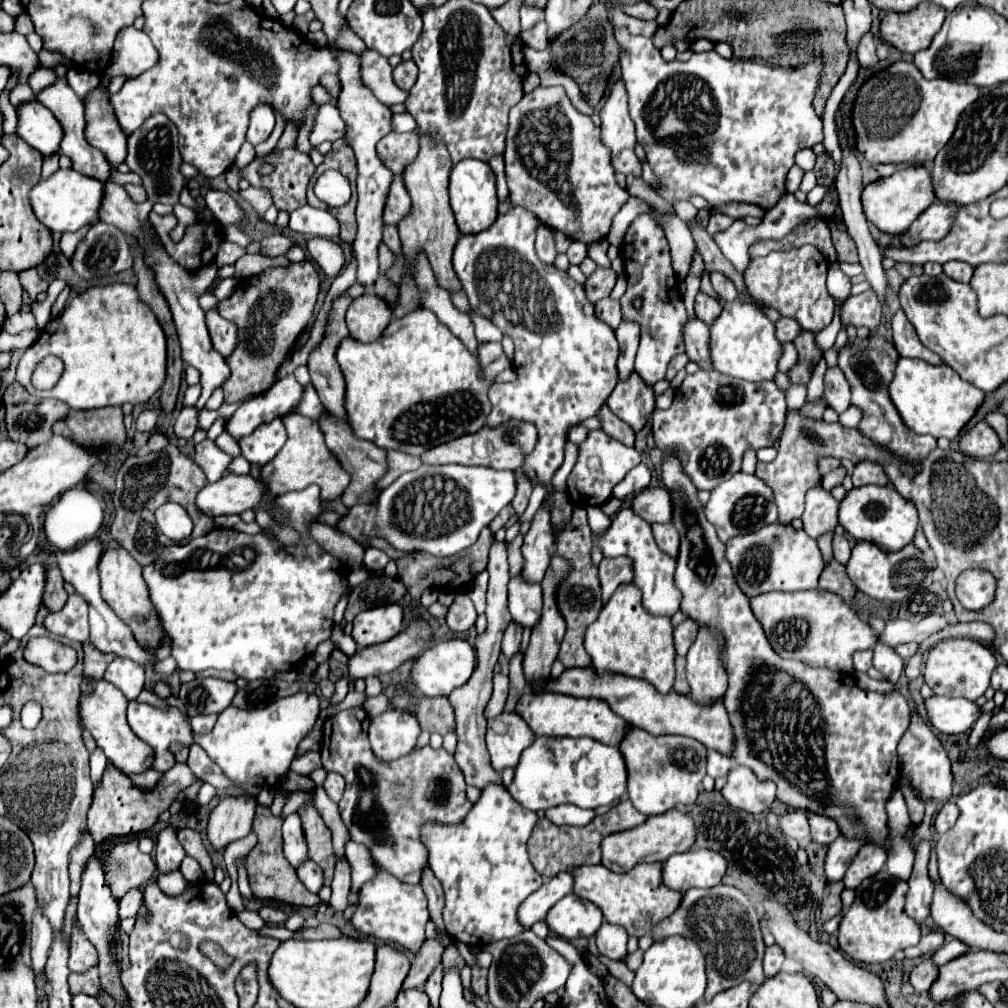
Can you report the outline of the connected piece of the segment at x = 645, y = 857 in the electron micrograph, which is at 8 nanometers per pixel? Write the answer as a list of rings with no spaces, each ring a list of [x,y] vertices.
[[[670,809],[662,815],[648,817],[642,825],[628,829],[626,833],[612,833],[602,841],[602,865],[612,869],[614,873],[626,873],[634,869],[634,865],[650,863],[650,861],[666,861],[674,853],[684,853],[694,845],[696,829],[694,821],[690,821],[688,813],[678,809]]]

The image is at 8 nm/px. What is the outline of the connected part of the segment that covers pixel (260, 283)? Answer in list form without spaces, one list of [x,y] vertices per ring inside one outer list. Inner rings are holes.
[[[310,261],[290,263],[288,267],[266,269],[242,279],[236,291],[218,303],[218,313],[238,325],[238,349],[226,359],[230,377],[224,381],[224,401],[238,403],[250,395],[264,393],[276,383],[276,371],[290,355],[292,345],[306,329],[318,297],[318,271]]]

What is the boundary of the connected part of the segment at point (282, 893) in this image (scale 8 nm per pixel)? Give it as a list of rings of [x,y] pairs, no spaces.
[[[258,805],[256,809],[256,817],[254,817],[254,823],[252,823],[252,831],[256,833],[258,837],[258,843],[256,847],[246,855],[246,861],[244,861],[244,867],[246,867],[246,873],[248,873],[248,881],[250,881],[250,889],[254,893],[254,897],[258,899],[278,899],[278,901],[284,901],[284,903],[290,903],[290,905],[306,905],[306,907],[312,907],[312,905],[318,905],[320,903],[320,897],[318,895],[312,895],[298,879],[296,871],[290,867],[290,863],[284,859],[282,855],[282,817],[274,817],[270,813],[270,807],[266,805]]]

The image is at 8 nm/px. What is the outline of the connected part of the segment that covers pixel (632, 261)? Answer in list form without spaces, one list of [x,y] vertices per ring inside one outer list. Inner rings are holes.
[[[638,217],[638,221],[632,221],[624,235],[622,245],[622,257],[624,257],[624,271],[628,279],[628,289],[620,299],[622,305],[622,317],[624,321],[634,321],[640,325],[640,347],[636,355],[636,367],[634,373],[652,387],[654,383],[662,381],[666,375],[668,361],[684,353],[682,345],[682,321],[686,321],[686,307],[682,301],[682,295],[678,293],[678,281],[672,269],[670,261],[670,247],[664,229],[652,219],[652,217]],[[640,297],[642,309],[632,309],[632,299]]]

